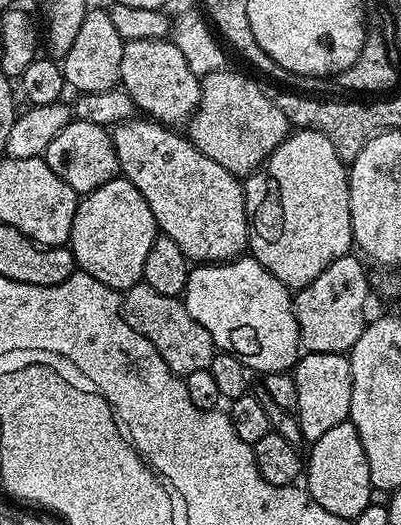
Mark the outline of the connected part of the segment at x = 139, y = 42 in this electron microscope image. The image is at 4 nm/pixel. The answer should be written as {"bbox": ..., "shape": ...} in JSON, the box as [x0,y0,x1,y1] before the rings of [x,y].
{"bbox":[119,39,201,125],"shape":[[[129,39],[122,49],[119,86],[147,116],[165,125],[187,124],[200,104],[201,76],[190,71],[178,45],[163,39]]]}

